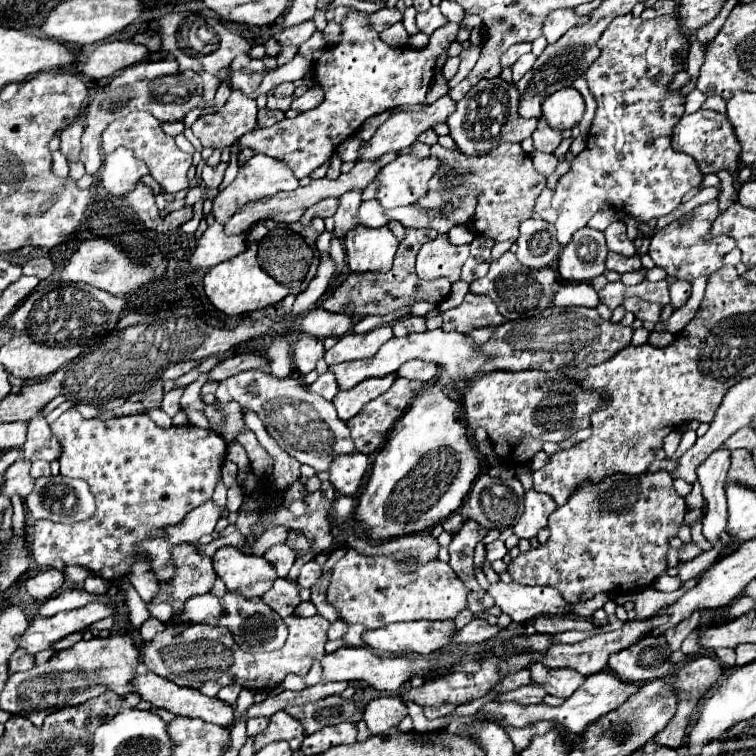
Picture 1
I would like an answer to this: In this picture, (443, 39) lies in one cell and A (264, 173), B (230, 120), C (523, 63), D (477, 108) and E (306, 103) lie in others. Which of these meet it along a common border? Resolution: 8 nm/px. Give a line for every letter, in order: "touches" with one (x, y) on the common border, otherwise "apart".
A: touches (280, 160)
B: touches (247, 132)
C: apart
D: apart
E: touches (320, 103)

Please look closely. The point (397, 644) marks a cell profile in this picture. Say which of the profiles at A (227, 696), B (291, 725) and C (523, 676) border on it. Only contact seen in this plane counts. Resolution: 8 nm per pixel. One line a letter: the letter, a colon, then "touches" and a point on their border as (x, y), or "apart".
A: apart
B: apart
C: apart

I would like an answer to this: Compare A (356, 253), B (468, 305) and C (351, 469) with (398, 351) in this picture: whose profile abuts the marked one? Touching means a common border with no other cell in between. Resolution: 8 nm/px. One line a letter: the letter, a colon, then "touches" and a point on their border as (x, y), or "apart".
A: apart
B: touches (454, 330)
C: apart

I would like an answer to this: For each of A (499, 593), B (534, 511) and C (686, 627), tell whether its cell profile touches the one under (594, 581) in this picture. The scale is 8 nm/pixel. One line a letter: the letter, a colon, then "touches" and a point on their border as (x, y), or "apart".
A: touches (543, 585)
B: touches (549, 515)
C: apart

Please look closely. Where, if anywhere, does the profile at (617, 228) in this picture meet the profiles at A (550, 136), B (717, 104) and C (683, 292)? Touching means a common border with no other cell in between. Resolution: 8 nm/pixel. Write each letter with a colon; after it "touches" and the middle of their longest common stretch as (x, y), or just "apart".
A: apart
B: apart
C: apart

